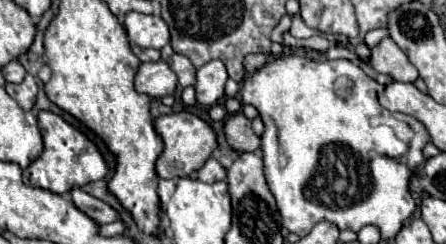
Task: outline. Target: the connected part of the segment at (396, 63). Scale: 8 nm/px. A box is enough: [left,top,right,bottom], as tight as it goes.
[369,37,419,83]

